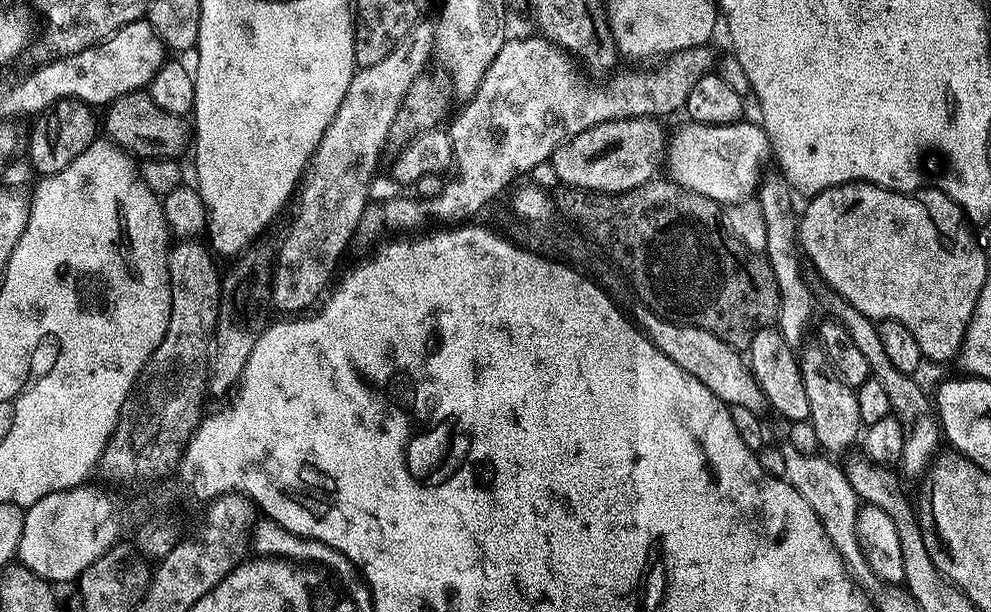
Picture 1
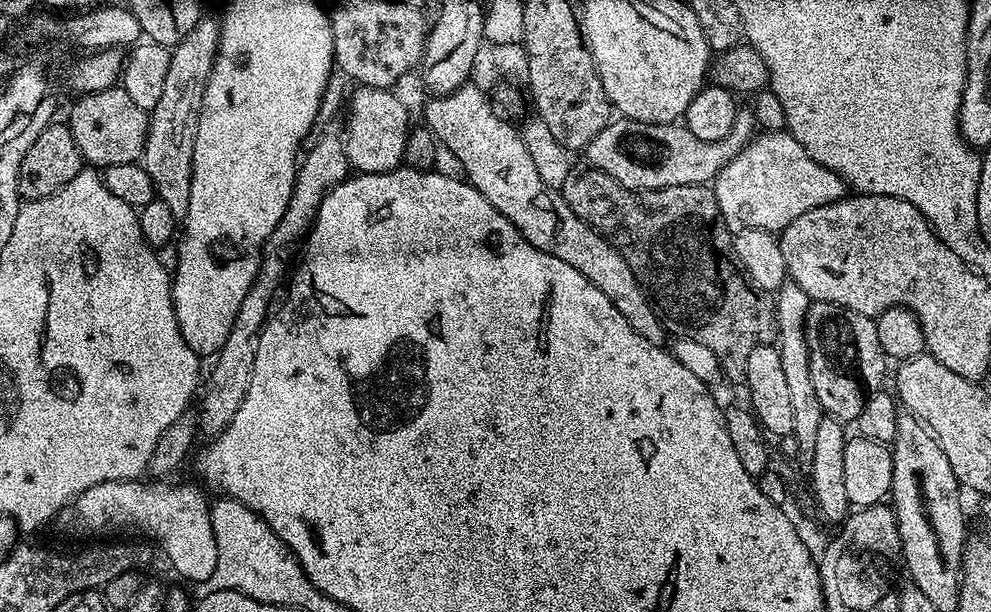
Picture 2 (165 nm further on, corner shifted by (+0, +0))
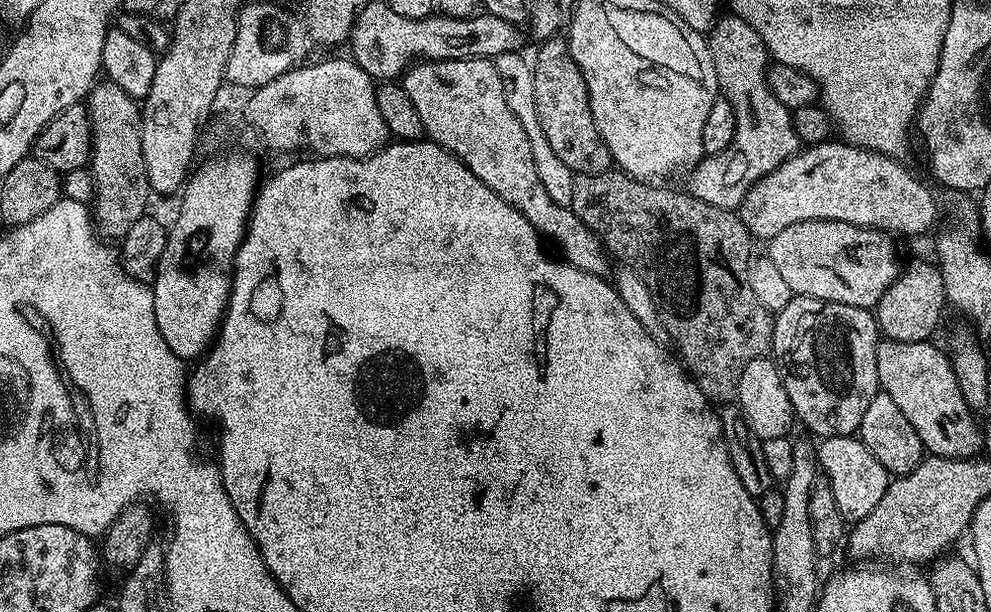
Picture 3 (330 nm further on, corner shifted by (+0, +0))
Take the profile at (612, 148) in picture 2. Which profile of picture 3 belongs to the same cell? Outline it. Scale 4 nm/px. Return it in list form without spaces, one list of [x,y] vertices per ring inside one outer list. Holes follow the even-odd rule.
[[[735,14],[721,15],[712,26],[712,31],[707,33],[706,39],[710,58],[714,62],[714,74],[720,87],[719,95],[734,106],[734,118],[736,119],[736,129],[734,138],[726,150],[722,150],[713,156],[705,155],[704,159],[687,173],[688,184],[686,191],[694,198],[702,202],[710,202],[710,206],[718,206],[729,210],[739,209],[740,204],[746,198],[750,186],[758,182],[770,170],[782,166],[795,152],[801,151],[802,143],[795,133],[795,126],[792,124],[792,112],[770,90],[768,85],[768,65],[770,57],[768,47],[758,38],[758,30],[754,30],[742,18]]]

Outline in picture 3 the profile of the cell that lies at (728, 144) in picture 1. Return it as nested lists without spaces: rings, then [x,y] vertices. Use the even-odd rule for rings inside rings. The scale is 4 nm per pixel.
[[[839,138],[827,139],[821,144],[810,144],[782,162],[782,166],[770,170],[770,174],[754,182],[740,204],[738,215],[748,227],[749,234],[761,242],[772,240],[774,234],[786,230],[786,226],[794,226],[794,222],[803,220],[850,222],[854,226],[877,228],[879,232],[895,234],[897,237],[920,236],[936,224],[936,196],[910,169],[903,168],[900,163],[895,156],[855,148]]]

